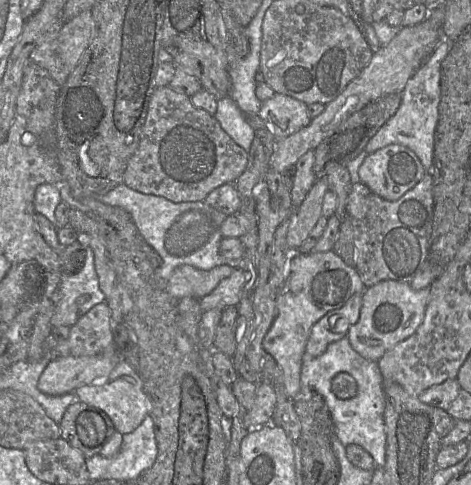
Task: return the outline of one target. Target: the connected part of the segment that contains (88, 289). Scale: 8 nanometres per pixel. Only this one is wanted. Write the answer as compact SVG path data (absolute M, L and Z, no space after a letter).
M78 233L77 241L86 249L83 268L76 274L63 275L57 291L53 294L52 328L74 325L77 320L95 305L105 302L90 248L89 235Z

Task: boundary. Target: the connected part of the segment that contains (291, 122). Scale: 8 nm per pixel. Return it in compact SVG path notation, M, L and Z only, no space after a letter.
M279 93L262 102L258 115L275 139L286 138L311 122L307 104Z

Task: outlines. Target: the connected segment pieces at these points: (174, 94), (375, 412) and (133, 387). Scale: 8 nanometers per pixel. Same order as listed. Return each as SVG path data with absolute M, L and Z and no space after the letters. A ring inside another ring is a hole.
M170 86L157 87L149 102L138 148L127 163L123 184L173 203L201 202L214 189L234 184L247 162L247 152L223 130L214 115L195 107L191 97Z
M348 339L332 342L325 352L305 360L301 369L301 393L316 392L320 394L330 411L334 434L344 445L359 445L374 459L376 467L383 467L386 461L386 432L384 422L385 397L384 378L377 361L371 361L356 352ZM341 372L350 374L356 384L356 393L348 398L338 399L332 391L332 380Z
M120 360L105 380L81 386L73 393L78 401L104 411L111 419L115 430L123 435L134 431L149 414L142 380L125 360Z

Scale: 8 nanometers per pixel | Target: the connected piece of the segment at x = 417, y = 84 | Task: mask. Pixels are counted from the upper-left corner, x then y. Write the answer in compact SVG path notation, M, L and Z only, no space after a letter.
M442 39L424 64L408 80L401 93L396 113L377 131L365 147L367 154L387 145L399 144L411 149L428 172L432 166L434 132L438 121L441 99L441 64L449 52L451 42Z

